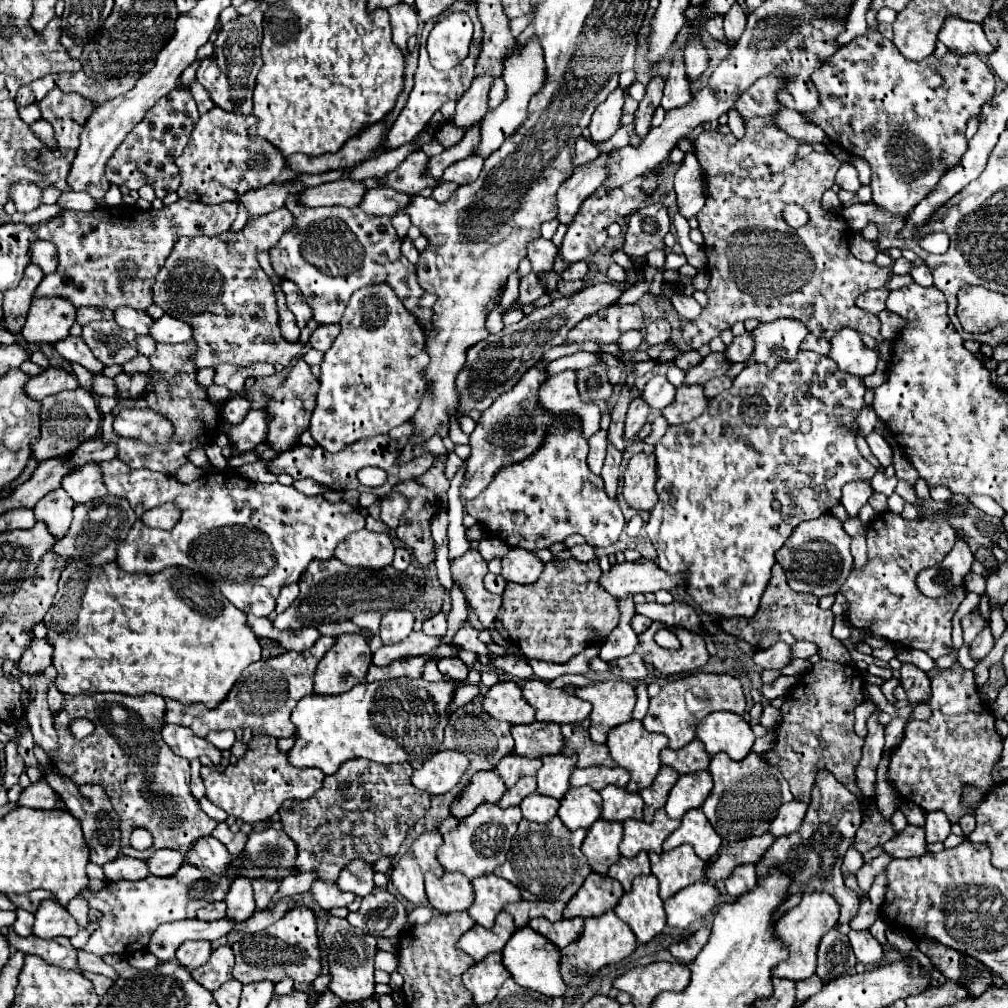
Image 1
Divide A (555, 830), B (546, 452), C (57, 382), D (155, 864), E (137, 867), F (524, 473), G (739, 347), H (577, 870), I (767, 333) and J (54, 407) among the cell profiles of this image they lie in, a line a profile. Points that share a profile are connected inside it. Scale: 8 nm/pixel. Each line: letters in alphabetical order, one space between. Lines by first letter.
A H
B F
C
D
E
G
I
J

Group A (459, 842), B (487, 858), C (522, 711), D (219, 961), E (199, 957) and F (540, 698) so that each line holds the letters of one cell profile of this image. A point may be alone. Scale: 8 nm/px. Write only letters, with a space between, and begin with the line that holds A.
A B
C
D
E
F

